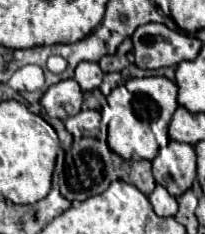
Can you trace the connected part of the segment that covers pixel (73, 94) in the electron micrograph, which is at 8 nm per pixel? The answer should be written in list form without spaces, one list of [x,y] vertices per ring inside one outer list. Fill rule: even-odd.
[[[61,80],[55,86],[47,88],[47,92],[41,98],[41,106],[45,108],[47,116],[65,120],[67,116],[73,116],[81,110],[83,104],[83,92],[75,80]]]

